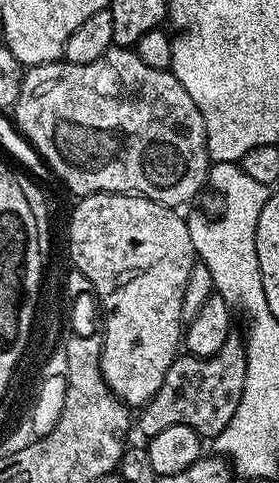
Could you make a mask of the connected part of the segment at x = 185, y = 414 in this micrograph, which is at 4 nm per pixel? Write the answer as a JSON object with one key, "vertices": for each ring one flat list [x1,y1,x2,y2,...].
{"vertices":[[231,338,220,346,220,350,211,356,179,355,172,362,160,390,151,400,141,405,136,416,136,428,146,438,168,430,168,426,192,426,203,438,213,438,232,422,236,406,240,406,240,394,244,390,246,377,246,346,241,339]]}

